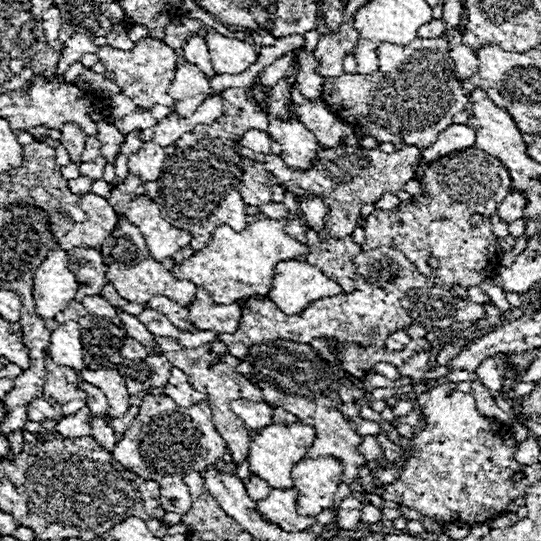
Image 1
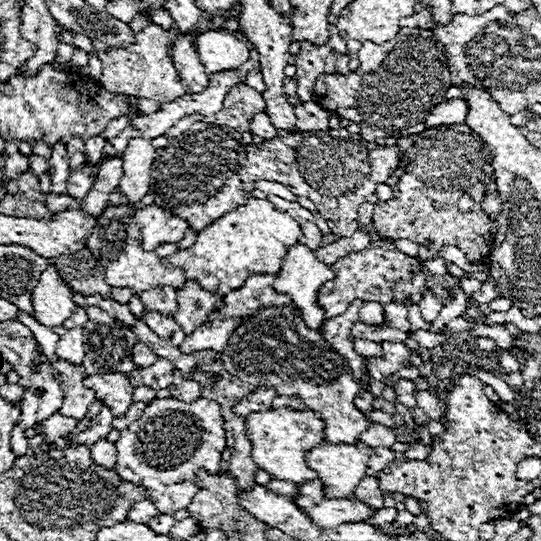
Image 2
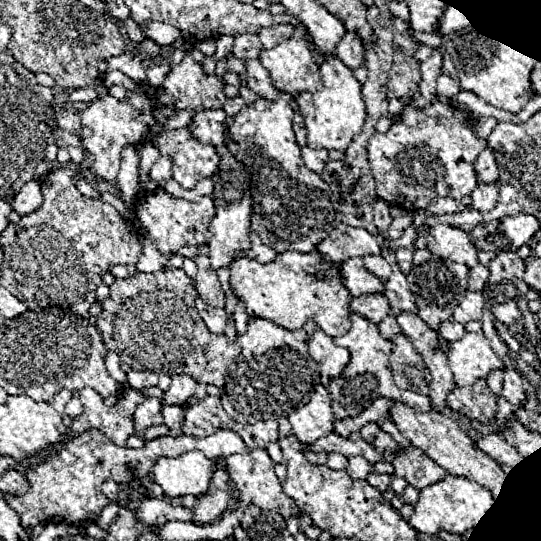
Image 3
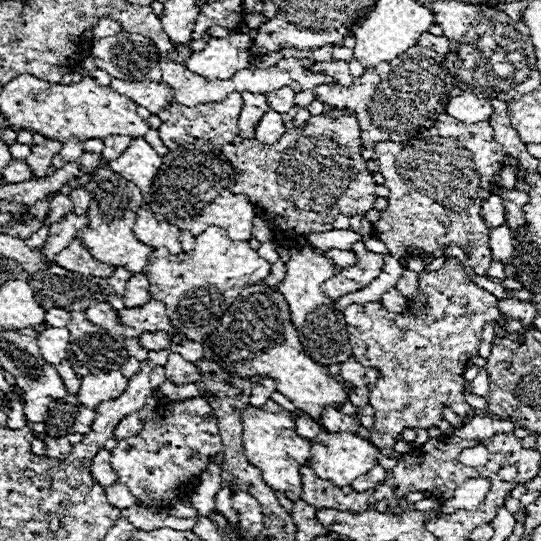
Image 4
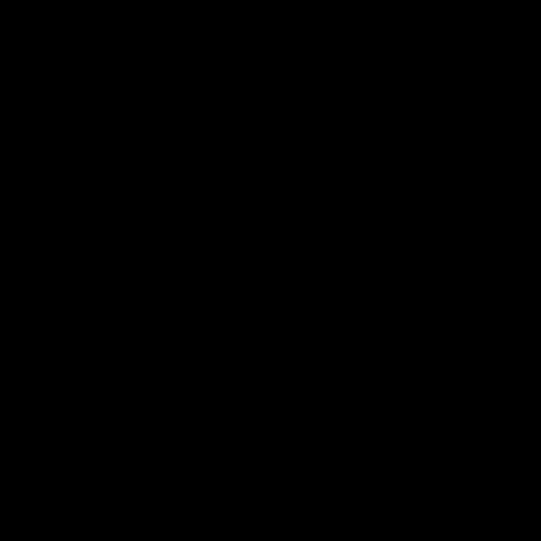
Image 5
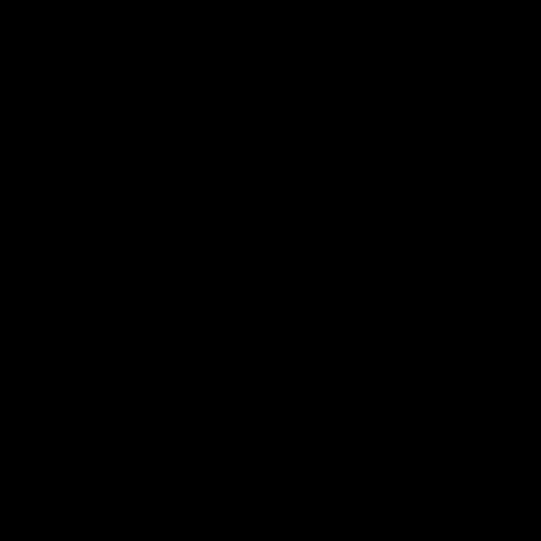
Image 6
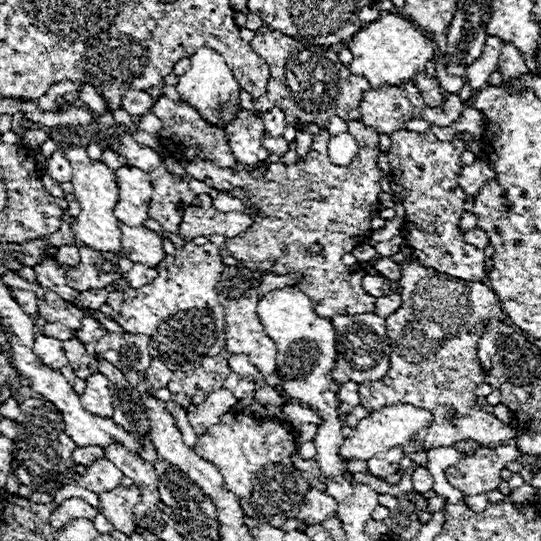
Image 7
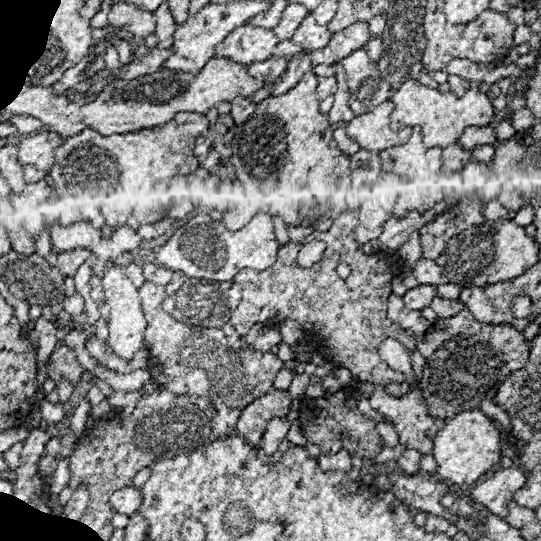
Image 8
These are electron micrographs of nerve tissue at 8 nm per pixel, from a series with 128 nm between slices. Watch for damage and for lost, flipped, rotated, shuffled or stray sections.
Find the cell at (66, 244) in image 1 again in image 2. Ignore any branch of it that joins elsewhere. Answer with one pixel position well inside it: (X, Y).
(67, 236)

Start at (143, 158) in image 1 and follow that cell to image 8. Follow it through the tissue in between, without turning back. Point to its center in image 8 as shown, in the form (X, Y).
(413, 158)

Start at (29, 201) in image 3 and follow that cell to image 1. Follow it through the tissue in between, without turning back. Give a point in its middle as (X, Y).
(512, 209)

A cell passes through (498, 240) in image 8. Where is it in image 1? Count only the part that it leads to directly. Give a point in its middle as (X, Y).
(228, 56)

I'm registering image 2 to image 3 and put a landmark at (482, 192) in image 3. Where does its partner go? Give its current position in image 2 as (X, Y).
(97, 453)

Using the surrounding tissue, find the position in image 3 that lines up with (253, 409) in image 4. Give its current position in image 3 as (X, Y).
(336, 152)

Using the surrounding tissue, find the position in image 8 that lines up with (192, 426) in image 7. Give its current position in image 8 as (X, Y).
(187, 130)

